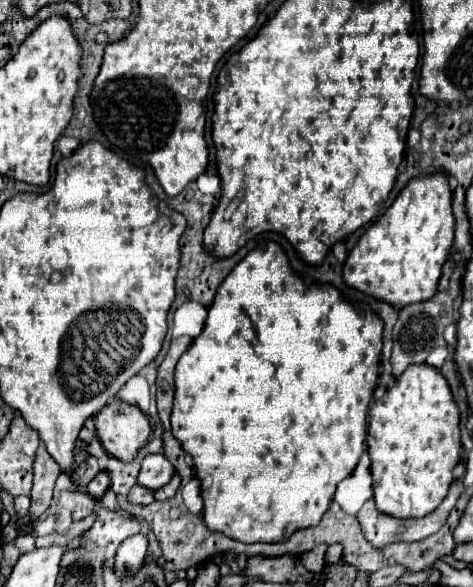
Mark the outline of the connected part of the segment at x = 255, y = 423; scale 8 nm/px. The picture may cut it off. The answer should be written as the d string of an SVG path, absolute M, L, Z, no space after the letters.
M277 242L256 248L247 254L221 282L217 296L209 308L209 316L203 332L189 346L189 350L181 356L175 368L175 402L171 414L171 432L181 442L181 448L193 458L195 478L201 482L201 498L203 498L203 520L209 530L223 532L225 536L253 544L253 542L269 542L277 544L283 538L291 536L297 530L317 526L325 510L329 508L337 484L347 478L357 466L363 454L365 428L367 428L367 408L371 394L377 386L379 378L379 356L381 356L381 334L383 322L369 310L367 314L359 314L351 304L341 300L337 288L325 286L305 286L303 280L291 272L285 252Z

